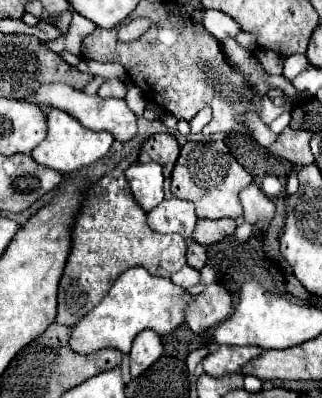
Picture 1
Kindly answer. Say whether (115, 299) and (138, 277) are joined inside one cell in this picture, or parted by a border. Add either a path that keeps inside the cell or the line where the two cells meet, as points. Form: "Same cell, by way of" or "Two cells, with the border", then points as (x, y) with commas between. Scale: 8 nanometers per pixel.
Same cell, by way of (121, 285)

